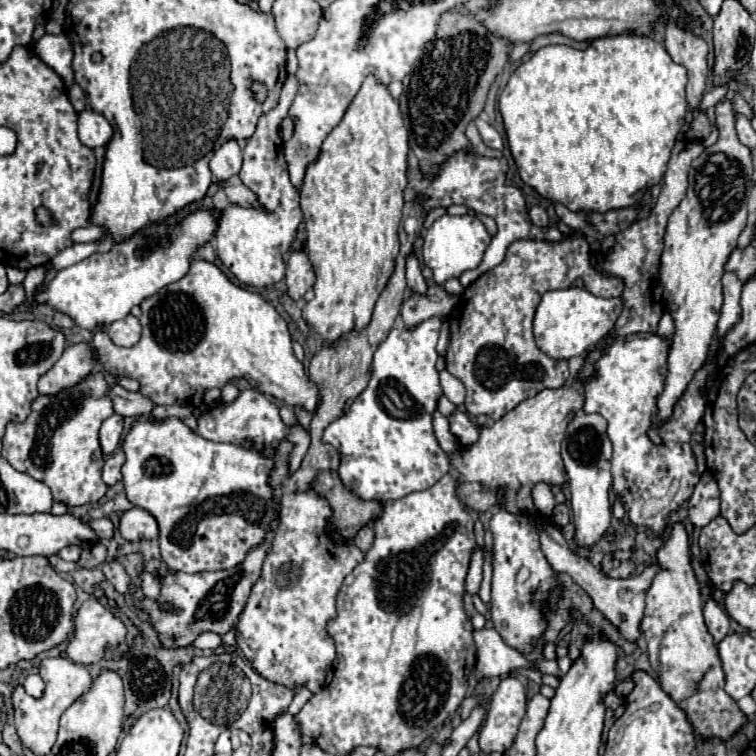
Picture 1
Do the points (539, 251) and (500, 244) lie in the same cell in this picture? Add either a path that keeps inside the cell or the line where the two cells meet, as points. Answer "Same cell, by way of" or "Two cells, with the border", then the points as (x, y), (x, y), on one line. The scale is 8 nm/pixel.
Two cells, with the border (490, 270), (502, 263), (506, 258), (506, 251), (510, 243), (518, 241), (518, 239), (531, 240), (534, 238)

